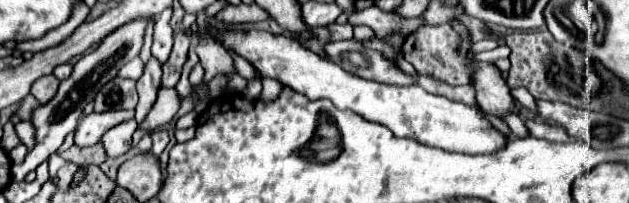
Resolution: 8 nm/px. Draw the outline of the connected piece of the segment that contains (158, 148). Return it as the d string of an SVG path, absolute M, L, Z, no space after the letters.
M157 129L157 131L153 131L151 137L153 137L153 149L151 149L151 153L155 157L159 157L163 153L163 149L167 147L167 143L169 143L169 135L167 135L165 129Z

